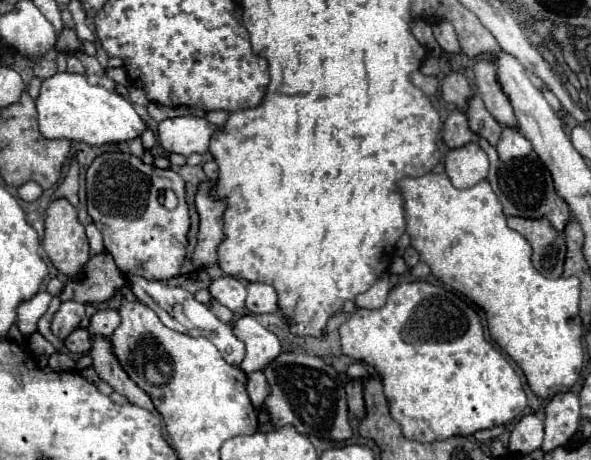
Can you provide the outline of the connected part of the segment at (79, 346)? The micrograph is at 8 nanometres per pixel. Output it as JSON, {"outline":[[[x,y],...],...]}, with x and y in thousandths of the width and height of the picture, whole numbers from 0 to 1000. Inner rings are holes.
{"outline":[[[129,715],[129,720],[122,720],[115,728],[115,737],[108,741],[108,750],[125,772],[146,772],[152,763],[152,754],[156,754],[152,724],[146,715]]]}

